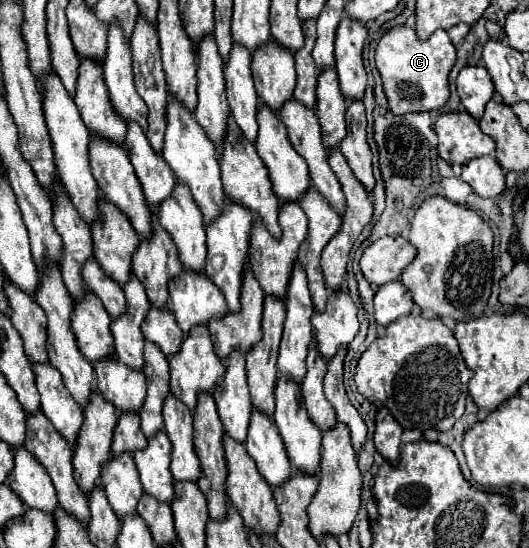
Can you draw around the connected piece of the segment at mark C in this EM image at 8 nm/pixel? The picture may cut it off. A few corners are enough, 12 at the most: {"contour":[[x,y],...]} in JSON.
{"contour":[[393,27],[375,65],[395,115],[449,99],[455,47]]}

